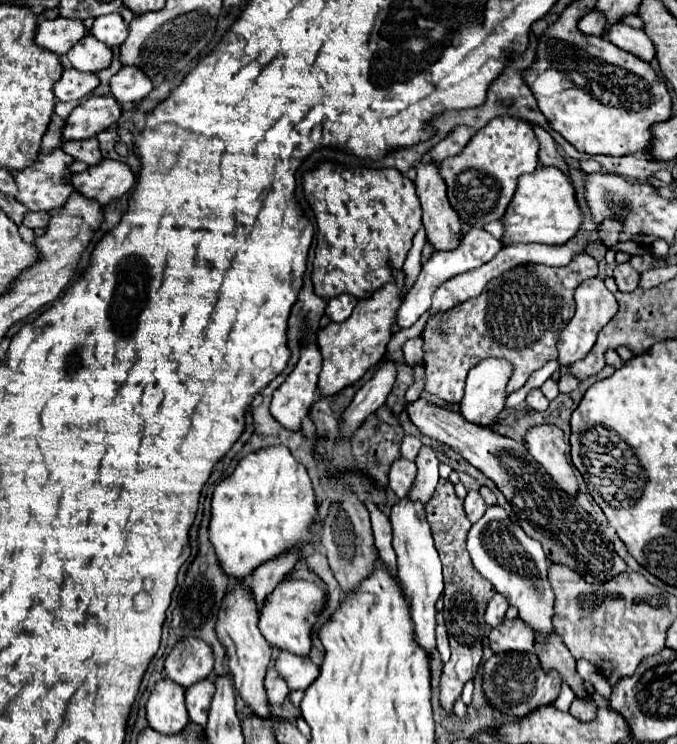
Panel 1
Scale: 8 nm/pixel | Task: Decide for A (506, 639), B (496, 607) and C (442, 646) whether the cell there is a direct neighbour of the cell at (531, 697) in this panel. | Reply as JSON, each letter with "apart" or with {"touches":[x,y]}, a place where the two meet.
{"A":{"touches":[514,651]},"B":"apart","C":"apart"}

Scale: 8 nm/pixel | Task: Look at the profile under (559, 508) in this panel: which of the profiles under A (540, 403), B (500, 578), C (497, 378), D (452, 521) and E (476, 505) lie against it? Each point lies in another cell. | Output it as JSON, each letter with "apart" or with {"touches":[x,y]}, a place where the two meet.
{"A":"apart","B":{"touches":[535,540]},"C":{"touches":[473,422]},"D":"apart","E":"apart"}

